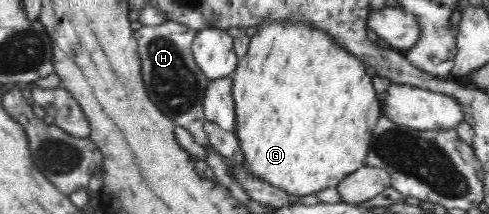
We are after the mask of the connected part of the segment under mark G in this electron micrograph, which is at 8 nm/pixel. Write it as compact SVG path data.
M263 21L258 24L257 32L250 37L249 48L231 74L233 81L232 97L235 101L235 116L237 128L235 134L239 148L243 152L245 168L258 176L259 179L281 188L296 196L315 194L324 188L336 188L346 176L366 165L365 159L369 150L373 129L382 114L382 107L377 100L377 93L373 89L372 77L365 71L365 64L353 53L337 45L335 38L323 29L315 28L307 23L285 23L285 21Z

